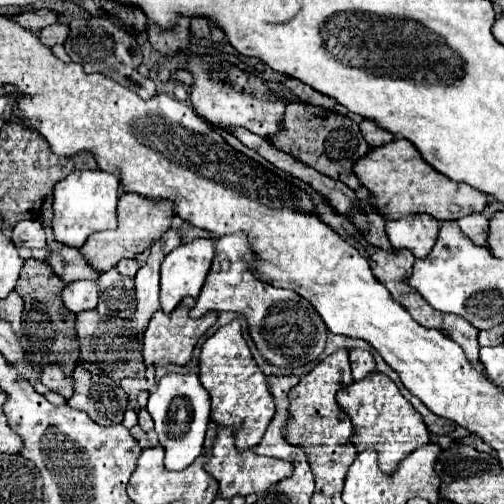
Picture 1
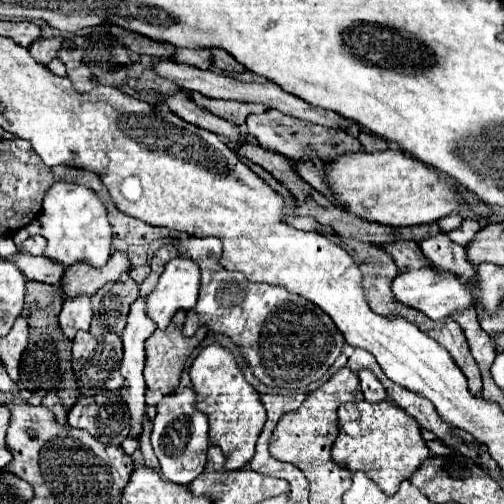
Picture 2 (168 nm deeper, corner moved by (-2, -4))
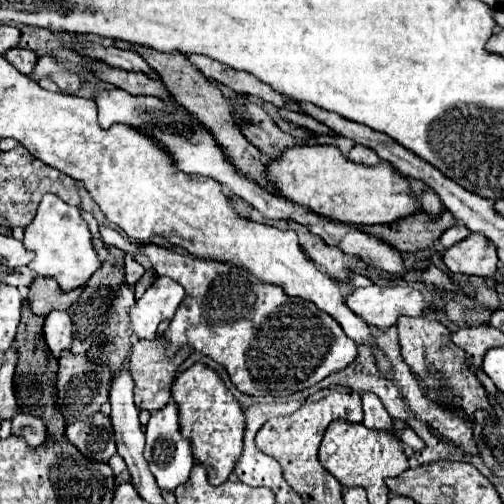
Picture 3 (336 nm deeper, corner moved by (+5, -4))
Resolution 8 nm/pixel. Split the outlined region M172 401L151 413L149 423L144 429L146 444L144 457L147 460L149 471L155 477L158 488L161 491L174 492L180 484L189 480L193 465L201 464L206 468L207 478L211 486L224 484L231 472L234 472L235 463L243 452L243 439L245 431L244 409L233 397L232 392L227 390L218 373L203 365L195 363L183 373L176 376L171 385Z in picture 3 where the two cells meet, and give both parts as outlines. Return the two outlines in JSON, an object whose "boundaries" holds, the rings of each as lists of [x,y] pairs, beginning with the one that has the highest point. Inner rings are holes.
{"boundaries":[[[[195,363],[185,372],[183,371],[176,376],[176,380],[171,385],[171,397],[178,410],[181,434],[186,441],[189,441],[194,460],[206,468],[207,478],[211,486],[224,484],[231,472],[234,472],[235,463],[243,452],[244,409],[241,409],[232,392],[227,390],[218,373],[202,363]]],[[[170,401],[165,408],[151,413],[144,433],[146,436],[144,457],[147,460],[149,471],[155,477],[158,488],[161,491],[174,492],[180,484],[185,485],[196,460],[194,460],[189,441],[186,441],[181,434],[178,410],[173,401]]]]}

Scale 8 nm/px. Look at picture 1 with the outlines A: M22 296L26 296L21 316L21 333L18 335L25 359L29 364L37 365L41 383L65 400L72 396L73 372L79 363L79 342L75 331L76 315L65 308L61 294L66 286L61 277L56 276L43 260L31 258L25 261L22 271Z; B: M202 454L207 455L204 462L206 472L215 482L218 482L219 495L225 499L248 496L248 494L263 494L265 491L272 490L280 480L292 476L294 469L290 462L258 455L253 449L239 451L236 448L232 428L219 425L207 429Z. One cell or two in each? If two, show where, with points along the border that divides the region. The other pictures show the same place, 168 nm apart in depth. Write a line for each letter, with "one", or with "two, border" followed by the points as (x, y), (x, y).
A: two, border (40, 368), (50, 363), (60, 364), (62, 371), (67, 376), (72, 377)
B: one

